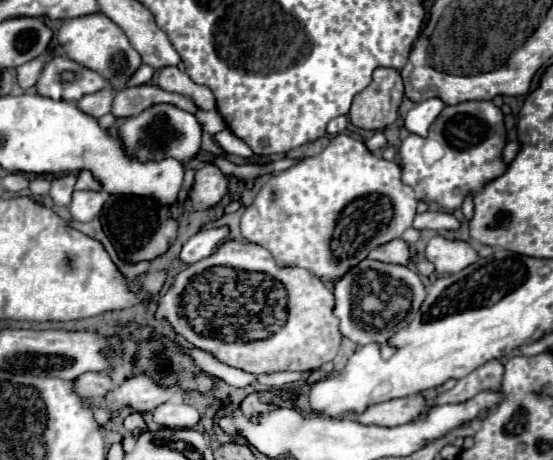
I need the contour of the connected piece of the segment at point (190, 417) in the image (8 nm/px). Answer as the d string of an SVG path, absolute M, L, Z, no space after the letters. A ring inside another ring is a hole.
M168 401L154 409L154 421L168 429L192 429L200 421L200 413L182 401Z

